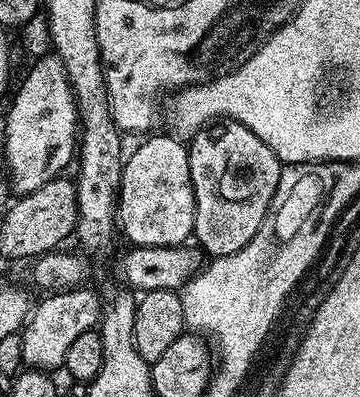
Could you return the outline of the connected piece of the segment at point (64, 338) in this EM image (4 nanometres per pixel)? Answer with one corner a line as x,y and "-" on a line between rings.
75,287
51,292
42,302
33,306
28,320
25,322
22,334
22,363
23,366
43,371
61,370
66,364
68,346
78,336
93,330
99,324
103,298
97,297
87,287

